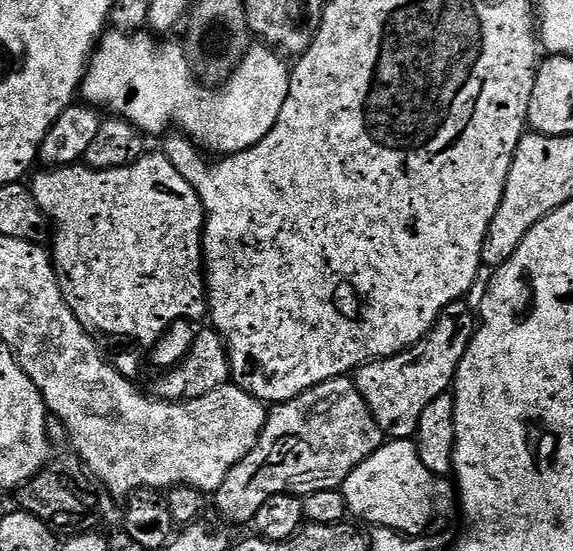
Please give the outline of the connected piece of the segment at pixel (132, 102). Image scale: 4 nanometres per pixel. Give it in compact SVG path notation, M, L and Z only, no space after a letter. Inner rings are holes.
M119 30L105 31L100 37L96 51L92 53L92 59L88 61L88 70L84 73L83 99L113 117L123 118L138 125L149 137L160 138L169 130L176 129L201 149L213 148L214 151L220 152L216 154L250 150L250 146L262 142L262 138L266 138L266 134L274 130L278 114L282 114L282 106L286 103L290 75L289 61L275 48L249 47L235 72L213 90L198 79L183 43L175 44L174 41L168 40L165 44L156 45L155 39L157 40L155 35L144 30L137 30L131 34Z

